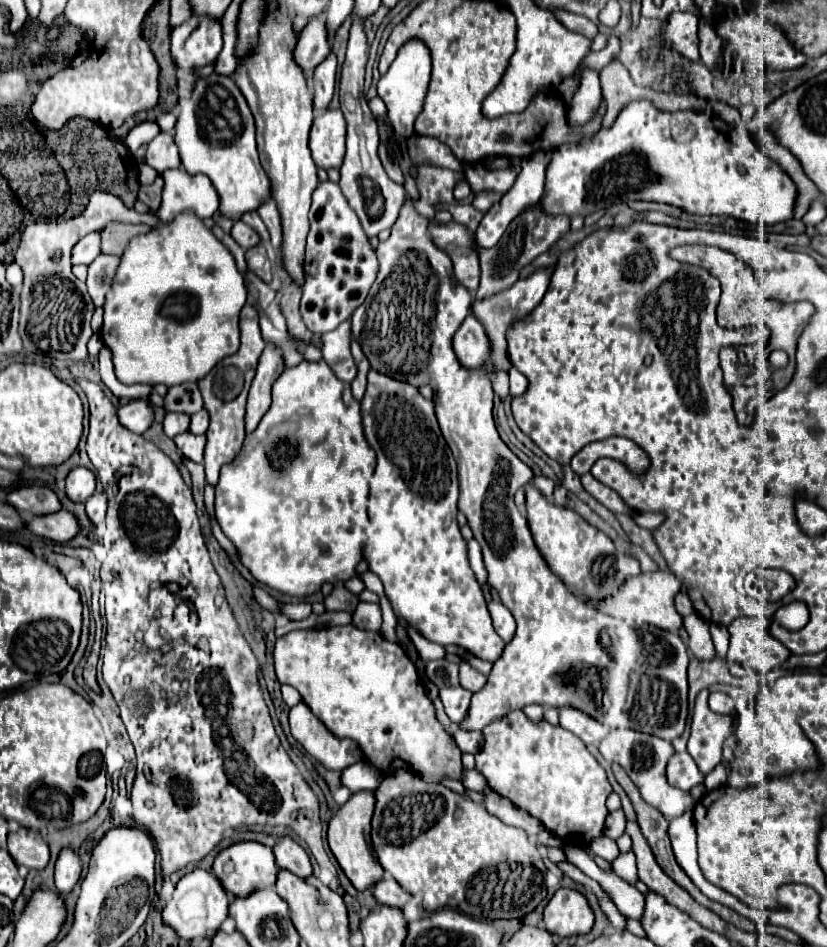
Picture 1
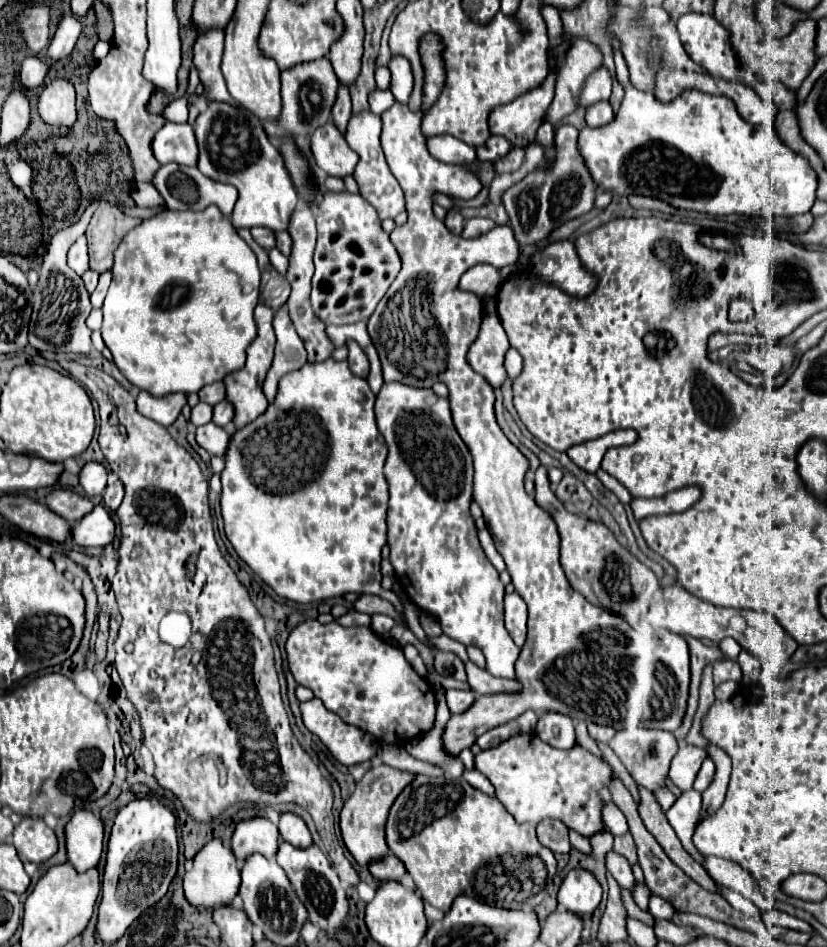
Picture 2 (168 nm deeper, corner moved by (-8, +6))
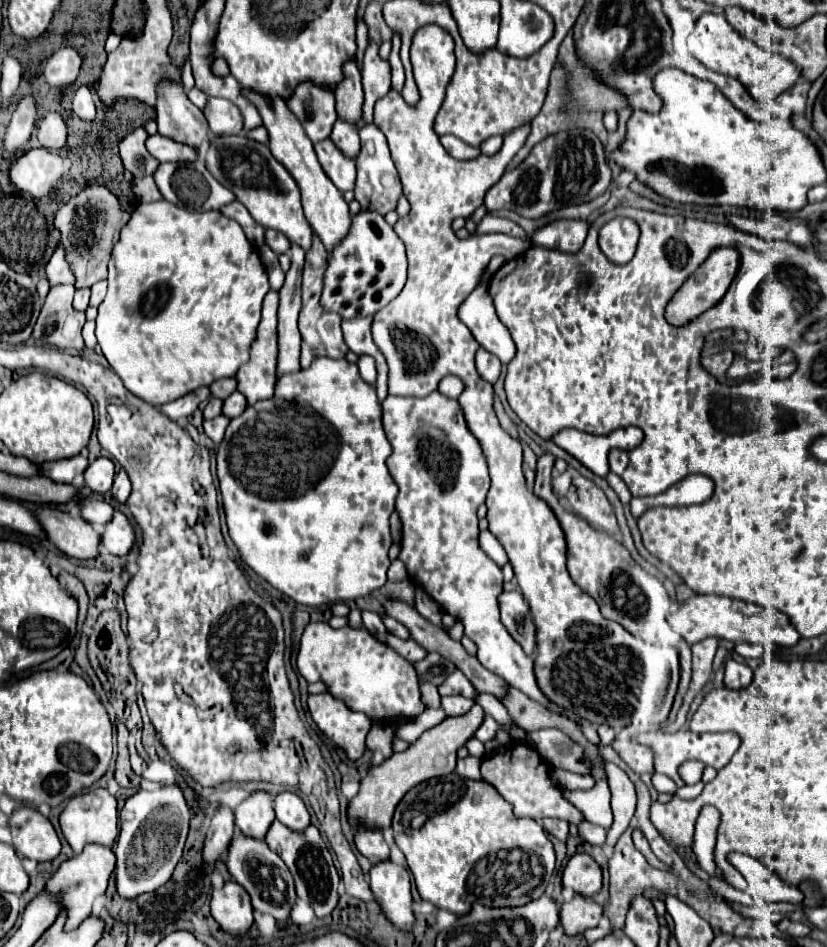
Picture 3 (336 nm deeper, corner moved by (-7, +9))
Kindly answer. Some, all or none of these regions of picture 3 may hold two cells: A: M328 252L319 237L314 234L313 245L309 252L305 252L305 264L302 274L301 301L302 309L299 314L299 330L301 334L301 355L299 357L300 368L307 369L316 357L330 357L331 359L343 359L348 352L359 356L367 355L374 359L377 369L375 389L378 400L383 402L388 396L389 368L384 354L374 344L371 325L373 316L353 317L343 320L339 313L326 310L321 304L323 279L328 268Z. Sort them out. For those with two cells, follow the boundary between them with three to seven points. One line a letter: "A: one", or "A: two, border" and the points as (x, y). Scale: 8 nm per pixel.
A: two, border (343, 320), (340, 323), (342, 338), (351, 349)

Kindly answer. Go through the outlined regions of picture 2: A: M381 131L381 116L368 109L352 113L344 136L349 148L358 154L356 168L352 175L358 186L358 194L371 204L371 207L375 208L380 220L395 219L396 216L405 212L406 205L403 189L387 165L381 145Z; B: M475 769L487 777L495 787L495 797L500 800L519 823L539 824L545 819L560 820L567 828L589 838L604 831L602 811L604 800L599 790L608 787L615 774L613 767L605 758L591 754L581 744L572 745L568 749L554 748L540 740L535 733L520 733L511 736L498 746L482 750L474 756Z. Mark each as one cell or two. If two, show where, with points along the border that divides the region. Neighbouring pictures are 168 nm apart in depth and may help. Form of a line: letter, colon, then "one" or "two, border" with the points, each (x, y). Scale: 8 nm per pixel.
A: one
B: one

